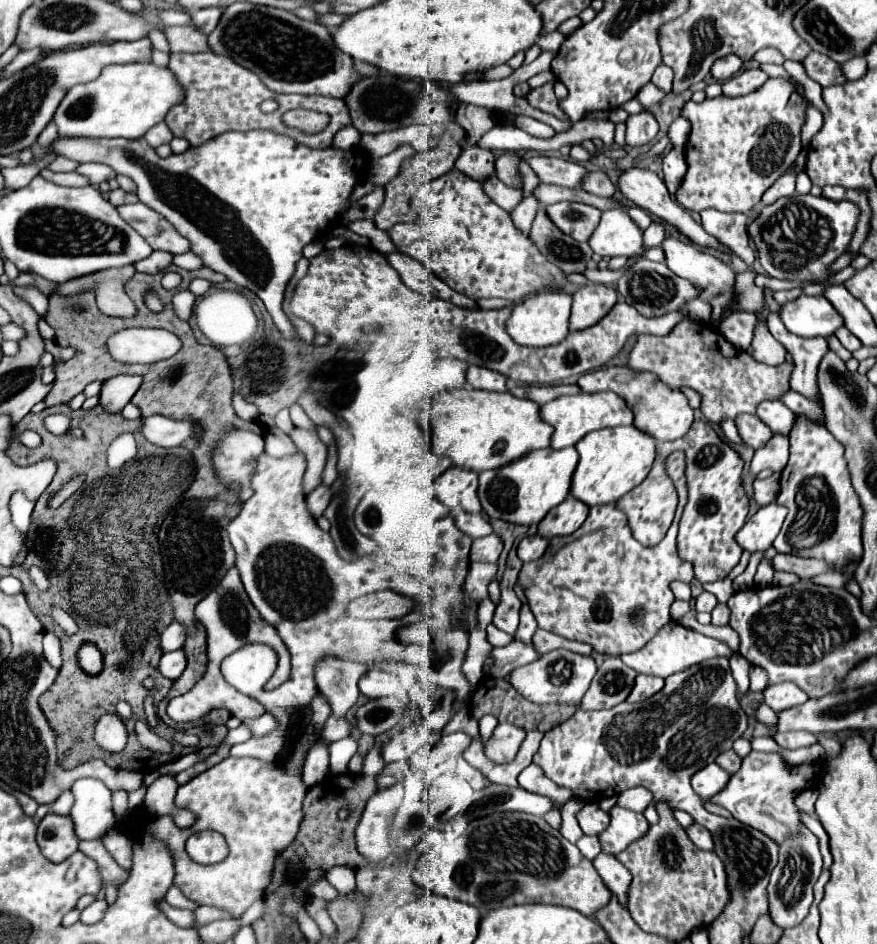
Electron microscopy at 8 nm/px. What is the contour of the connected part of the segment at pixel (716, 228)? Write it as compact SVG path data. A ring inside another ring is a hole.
M715 209L701 211L703 229L748 265L753 265L757 252L750 245L747 224L748 217L742 213L721 213Z

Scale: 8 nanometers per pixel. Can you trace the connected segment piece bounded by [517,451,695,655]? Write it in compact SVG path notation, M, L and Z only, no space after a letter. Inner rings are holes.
M673 451L665 460L665 469L670 479L675 483L679 504L675 516L665 539L657 547L643 547L631 533L631 527L625 519L625 513L615 507L615 503L607 503L605 507L591 507L589 517L585 523L567 537L553 537L549 543L549 549L545 557L525 563L517 585L525 589L527 603L531 605L531 611L539 629L553 631L569 641L589 643L597 653L605 655L623 655L639 651L641 647L651 641L657 631L669 623L669 607L675 601L675 595L669 587L673 581L691 583L693 565L689 561L683 561L677 555L677 525L683 512L683 505L687 503L687 487L685 487L685 455L683 451Z

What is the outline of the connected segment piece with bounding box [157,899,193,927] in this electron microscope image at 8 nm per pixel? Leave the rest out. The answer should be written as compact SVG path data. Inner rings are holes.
M161 899L159 901L159 905L157 905L175 925L181 925L181 927L193 927L193 915L189 913L189 911L185 911L185 909L175 909L175 907L171 907L165 899Z

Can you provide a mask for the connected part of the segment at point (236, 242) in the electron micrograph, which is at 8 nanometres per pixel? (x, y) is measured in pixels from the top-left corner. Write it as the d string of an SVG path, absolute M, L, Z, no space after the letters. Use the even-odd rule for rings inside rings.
M231 131L223 133L201 147L187 149L181 155L161 159L145 139L65 139L57 137L51 145L55 155L63 155L77 163L105 163L115 173L127 175L137 185L141 203L161 213L183 237L191 241L191 251L203 259L205 267L221 273L239 287L253 291L267 307L273 323L285 339L297 341L295 327L281 309L287 281L301 259L301 249L317 236L327 234L341 211L349 209L349 197L357 185L355 169L363 169L361 157L343 149L309 149L297 145L291 137L273 131Z

